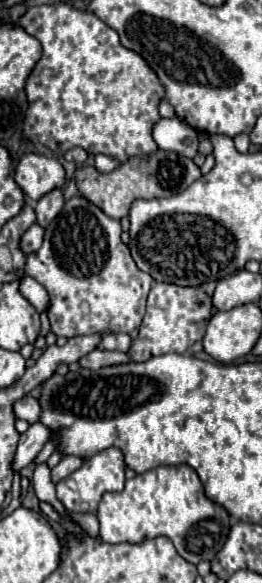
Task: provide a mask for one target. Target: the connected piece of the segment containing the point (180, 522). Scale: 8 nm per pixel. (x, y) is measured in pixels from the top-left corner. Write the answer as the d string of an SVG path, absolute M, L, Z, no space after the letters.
M162 465L150 469L142 475L136 475L126 481L124 491L120 493L104 493L100 507L98 507L98 521L100 521L100 537L106 543L142 543L154 537L168 537L178 555L192 565L200 561L210 561L224 545L228 531L230 531L230 515L204 495L204 487L200 483L198 473L188 465Z

